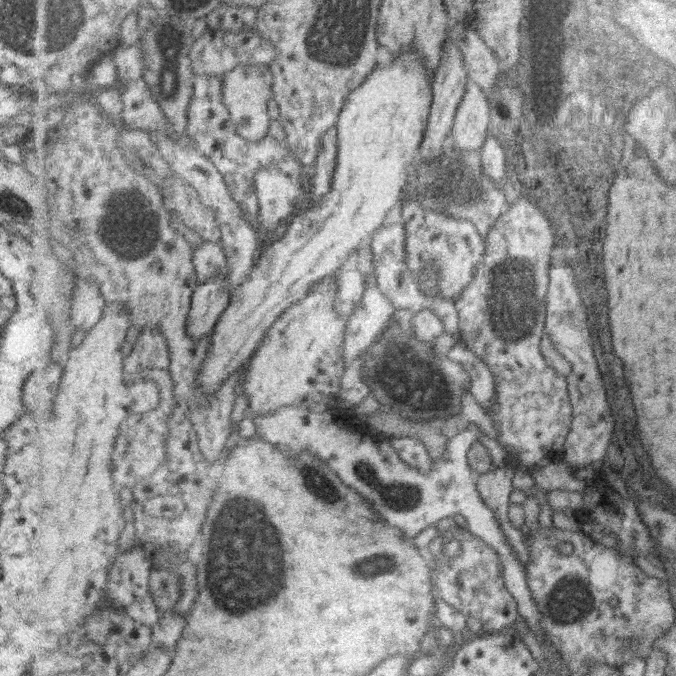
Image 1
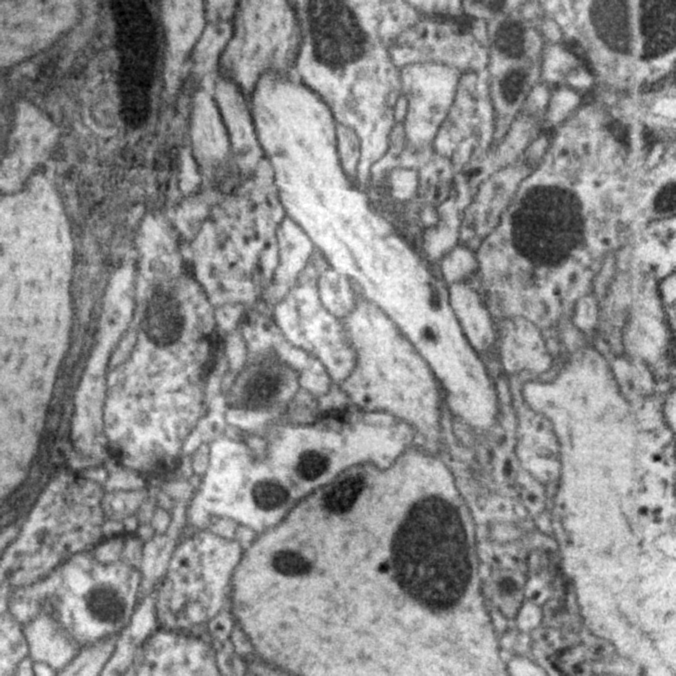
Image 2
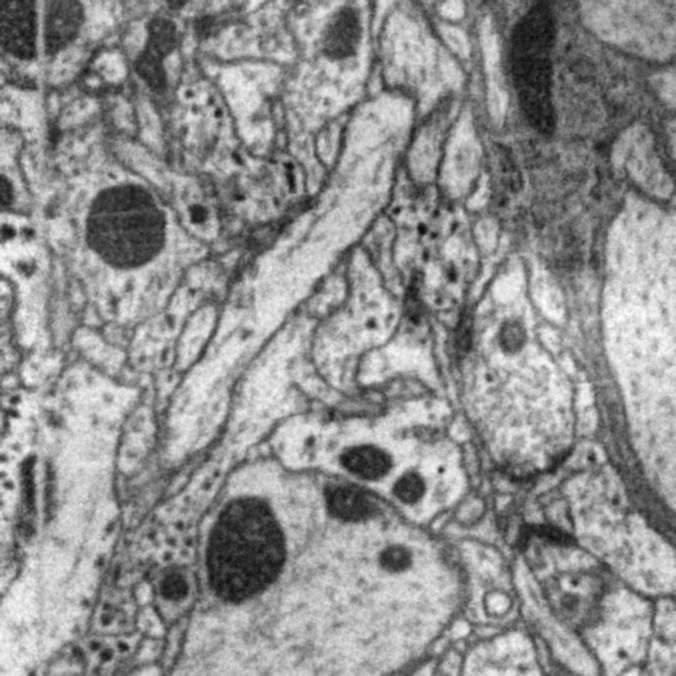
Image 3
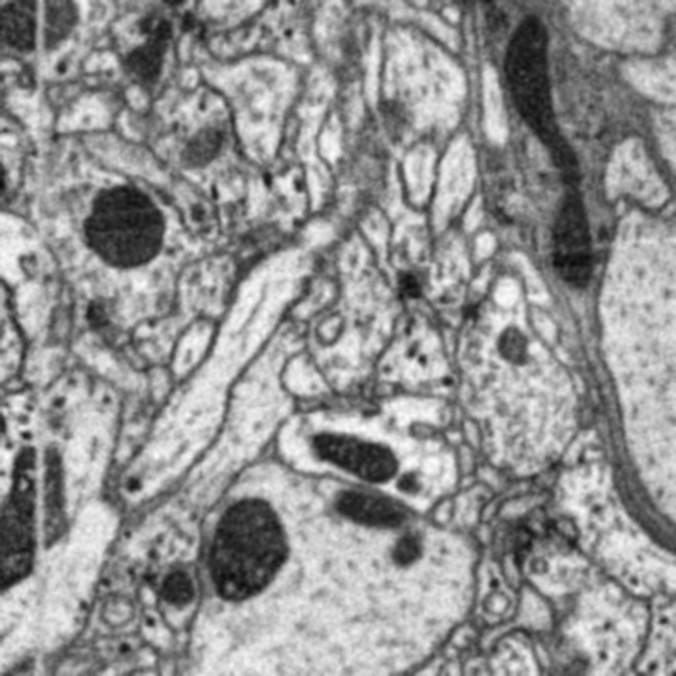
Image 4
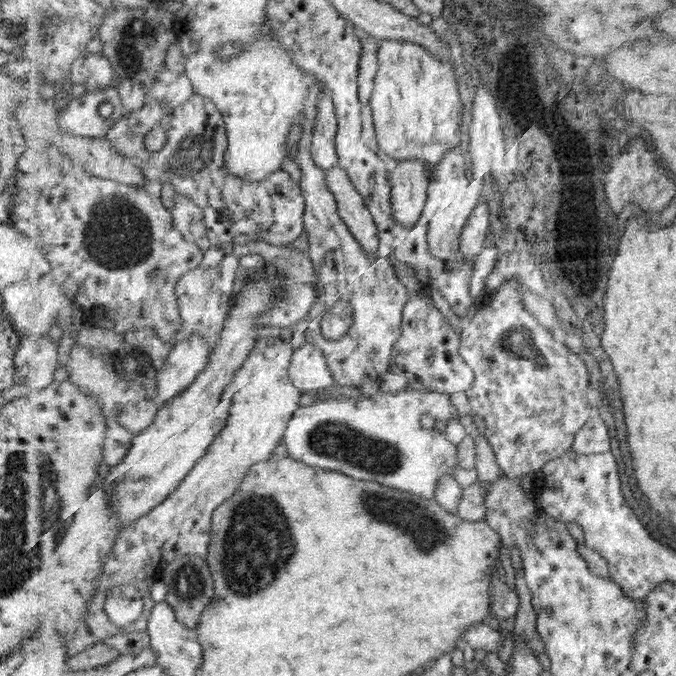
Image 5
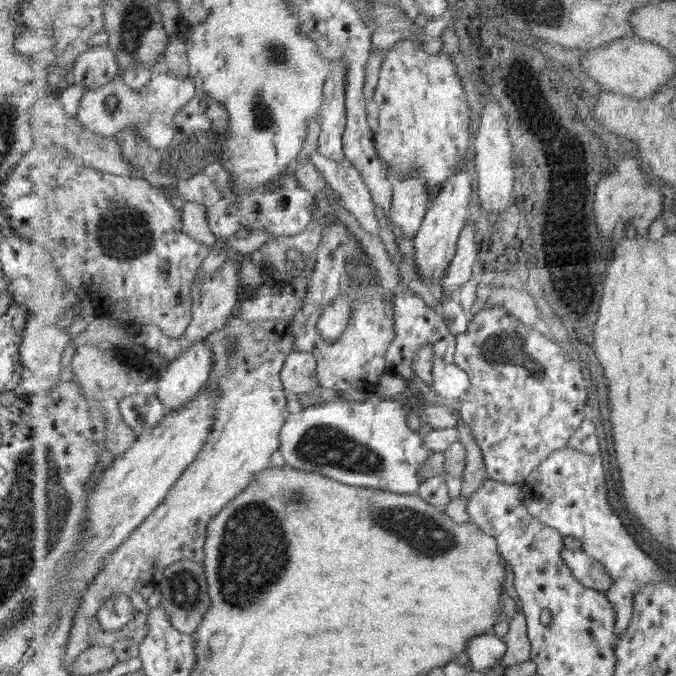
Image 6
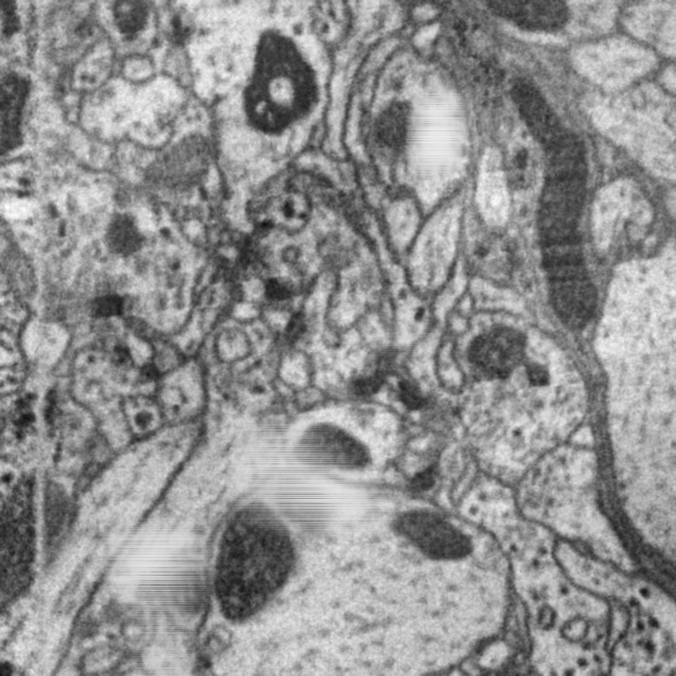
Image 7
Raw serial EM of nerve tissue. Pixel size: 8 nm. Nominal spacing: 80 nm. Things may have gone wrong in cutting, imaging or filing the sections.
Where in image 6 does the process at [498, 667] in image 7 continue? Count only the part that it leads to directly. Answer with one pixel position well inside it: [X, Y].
[485, 652]

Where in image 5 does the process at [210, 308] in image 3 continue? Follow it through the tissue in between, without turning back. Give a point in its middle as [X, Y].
[186, 363]

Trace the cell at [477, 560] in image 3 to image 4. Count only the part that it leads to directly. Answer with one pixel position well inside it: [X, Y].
[491, 575]

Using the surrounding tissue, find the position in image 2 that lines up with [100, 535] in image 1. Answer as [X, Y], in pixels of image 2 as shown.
[575, 535]

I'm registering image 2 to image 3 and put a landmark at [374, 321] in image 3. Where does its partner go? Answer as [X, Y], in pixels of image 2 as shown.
[301, 321]

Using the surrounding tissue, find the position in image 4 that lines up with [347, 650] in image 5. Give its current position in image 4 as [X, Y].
[340, 656]

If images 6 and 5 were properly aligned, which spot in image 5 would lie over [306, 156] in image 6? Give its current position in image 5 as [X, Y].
[299, 162]

